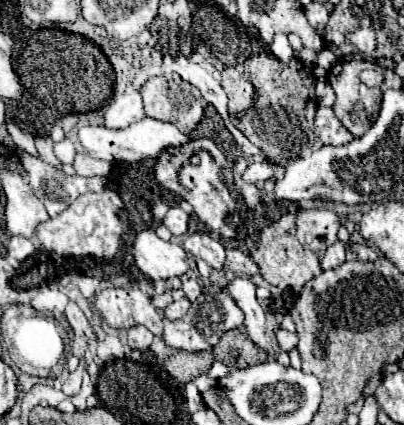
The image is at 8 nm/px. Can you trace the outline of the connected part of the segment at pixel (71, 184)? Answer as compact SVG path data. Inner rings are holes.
M24 154L20 162L28 174L28 180L36 198L46 206L50 216L58 216L80 194L106 190L106 178L100 178L100 176L88 176L88 178L68 176L62 170L30 154Z

